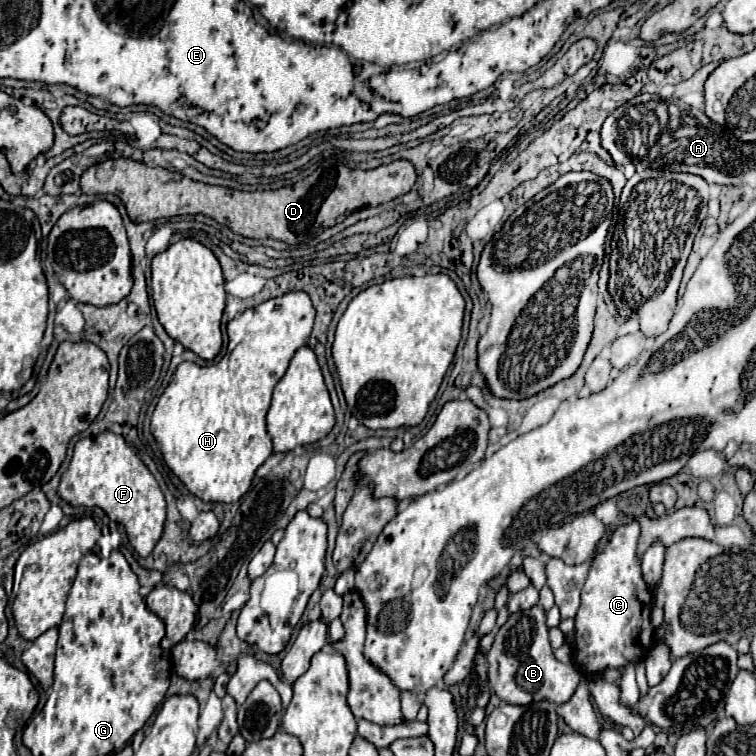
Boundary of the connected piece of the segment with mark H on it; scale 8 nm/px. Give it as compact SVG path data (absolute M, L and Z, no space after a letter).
M289 292L245 310L227 324L229 346L221 362L197 366L183 362L175 380L161 394L151 434L167 466L187 490L203 502L239 502L255 470L273 454L265 416L275 384L283 378L293 354L313 330L315 310L307 292Z

